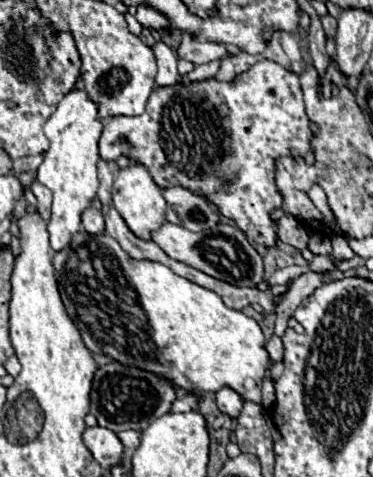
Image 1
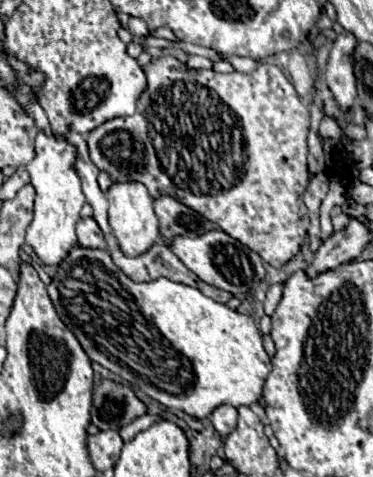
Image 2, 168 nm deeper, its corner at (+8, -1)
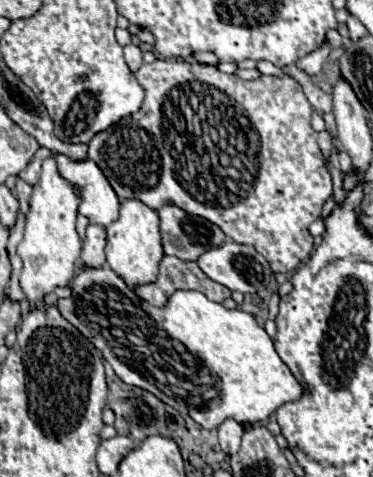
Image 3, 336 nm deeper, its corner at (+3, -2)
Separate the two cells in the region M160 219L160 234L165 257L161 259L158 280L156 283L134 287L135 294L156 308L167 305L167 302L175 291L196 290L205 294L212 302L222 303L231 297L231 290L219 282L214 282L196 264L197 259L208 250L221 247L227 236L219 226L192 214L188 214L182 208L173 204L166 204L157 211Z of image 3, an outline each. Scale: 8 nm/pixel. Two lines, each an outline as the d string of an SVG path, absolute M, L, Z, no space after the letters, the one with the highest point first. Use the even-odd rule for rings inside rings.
M166 204L157 211L158 219L160 219L160 234L164 254L176 256L180 260L196 262L201 255L208 250L221 247L225 243L227 236L219 226L192 214L188 214L182 208L173 204Z
M169 255L161 259L156 283L134 287L134 290L141 300L156 308L167 305L170 296L179 290L196 290L217 303L231 297L232 292L223 284L211 280L196 262L180 260Z

